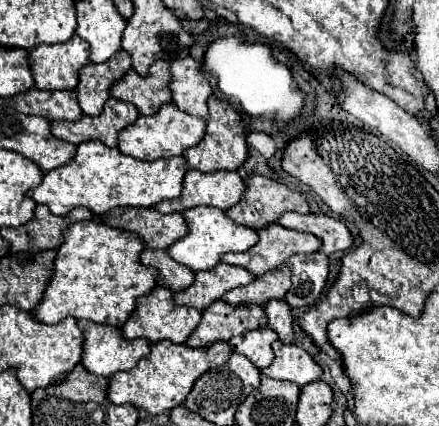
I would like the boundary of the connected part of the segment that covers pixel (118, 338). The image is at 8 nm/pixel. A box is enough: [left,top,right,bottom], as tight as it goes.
[78,319,150,377]

